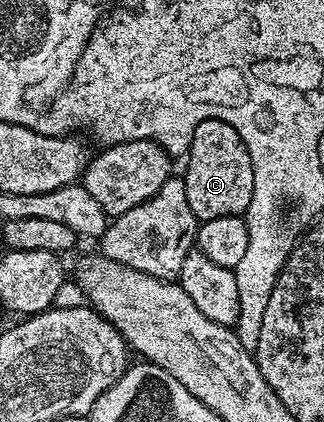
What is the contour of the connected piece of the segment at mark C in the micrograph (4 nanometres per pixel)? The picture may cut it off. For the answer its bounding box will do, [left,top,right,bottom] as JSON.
[182,119,255,223]

